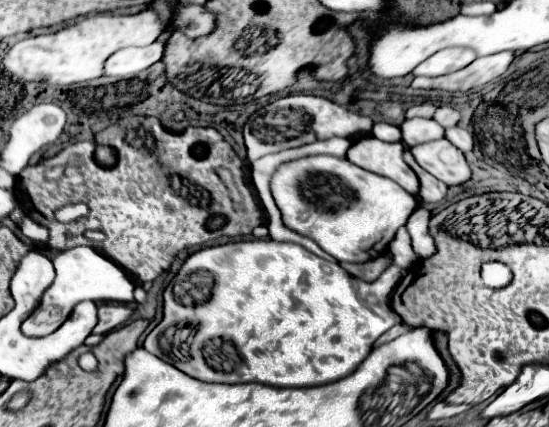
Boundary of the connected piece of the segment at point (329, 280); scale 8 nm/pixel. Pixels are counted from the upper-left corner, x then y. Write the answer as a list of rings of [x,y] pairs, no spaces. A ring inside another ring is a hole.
[[[248,239],[226,243],[218,247],[206,247],[192,253],[175,280],[184,279],[198,269],[210,271],[214,277],[214,289],[208,305],[200,309],[186,307],[174,299],[172,285],[164,291],[164,317],[148,333],[144,349],[158,359],[174,365],[186,375],[206,383],[264,383],[272,387],[314,387],[334,383],[350,373],[366,359],[374,341],[400,323],[402,319],[392,311],[390,295],[404,277],[404,271],[396,265],[388,267],[374,283],[360,281],[344,271],[336,261],[324,261],[296,243],[278,243],[272,239]],[[210,339],[226,339],[234,345],[234,367],[230,371],[214,369],[206,363],[204,347]]]

